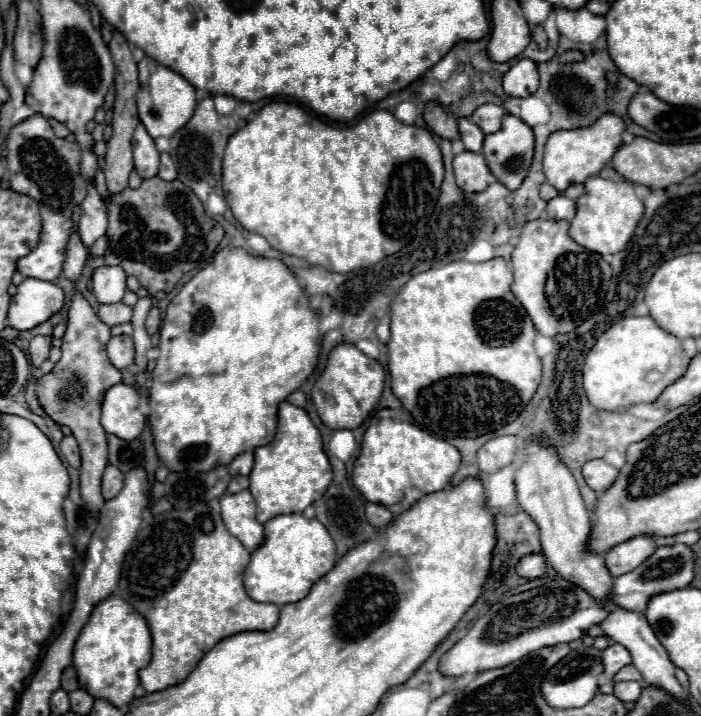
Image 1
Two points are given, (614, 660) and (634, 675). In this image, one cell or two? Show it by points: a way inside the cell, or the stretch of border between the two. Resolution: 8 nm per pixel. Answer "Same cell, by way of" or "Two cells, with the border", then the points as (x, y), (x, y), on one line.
Two cells, with the border (613, 682), (614, 675), (616, 675), (616, 673), (618, 673), (620, 669), (623, 669), (626, 665), (632, 664)

